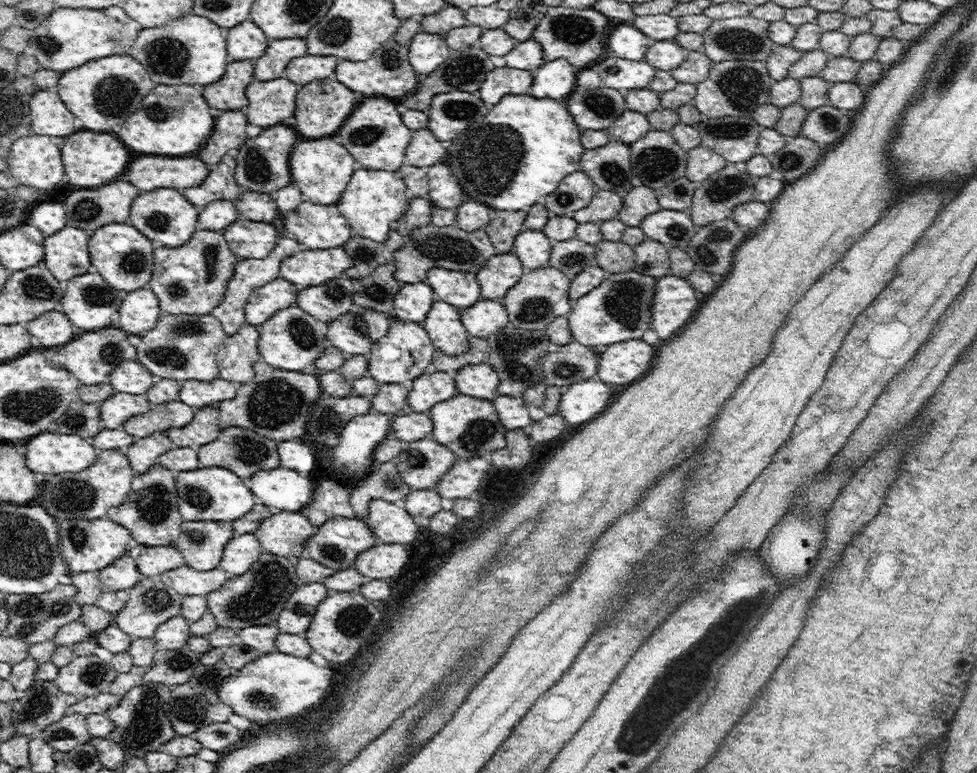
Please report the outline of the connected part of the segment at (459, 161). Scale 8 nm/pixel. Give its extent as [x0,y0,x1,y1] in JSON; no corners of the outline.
[446,94,584,211]

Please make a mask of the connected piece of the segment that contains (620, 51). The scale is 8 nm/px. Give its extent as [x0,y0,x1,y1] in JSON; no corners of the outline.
[609,22,649,61]

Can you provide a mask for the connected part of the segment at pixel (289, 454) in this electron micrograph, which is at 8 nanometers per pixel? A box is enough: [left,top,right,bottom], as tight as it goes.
[277,439,316,477]

